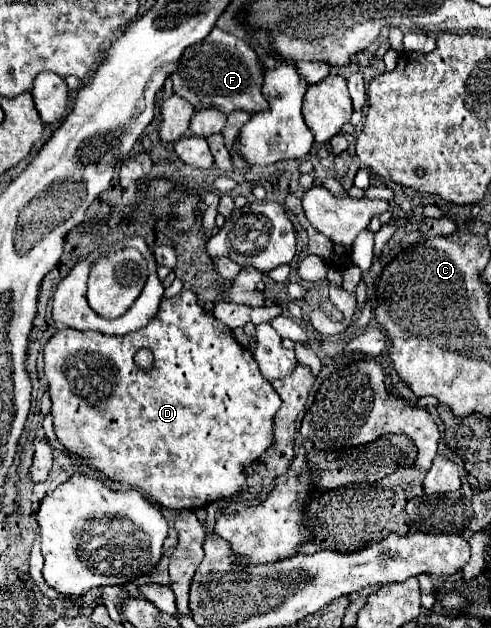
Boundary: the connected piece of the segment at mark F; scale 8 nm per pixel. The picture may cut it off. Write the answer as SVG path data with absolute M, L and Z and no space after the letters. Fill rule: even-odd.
M213 28L203 42L187 48L179 60L177 72L169 78L175 94L191 102L197 110L215 108L223 114L233 110L245 110L249 114L267 110L267 100L261 94L263 66L255 50L247 40L223 32L221 28Z

